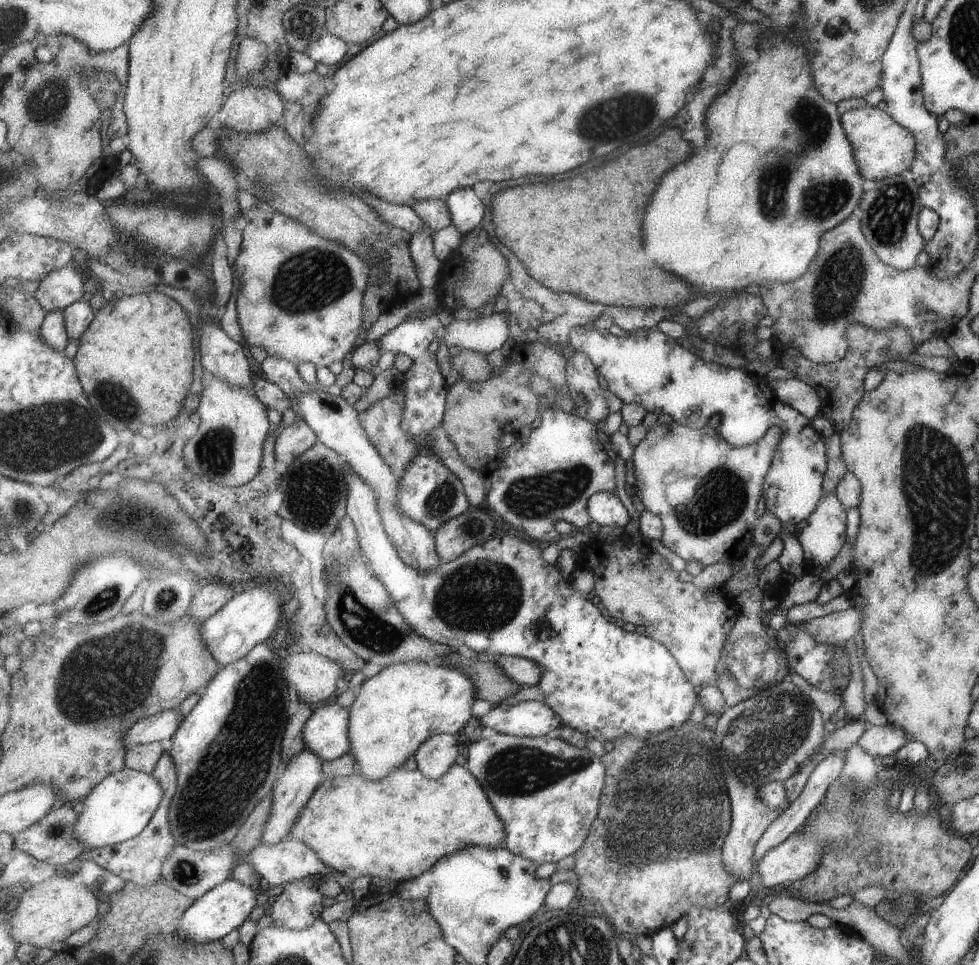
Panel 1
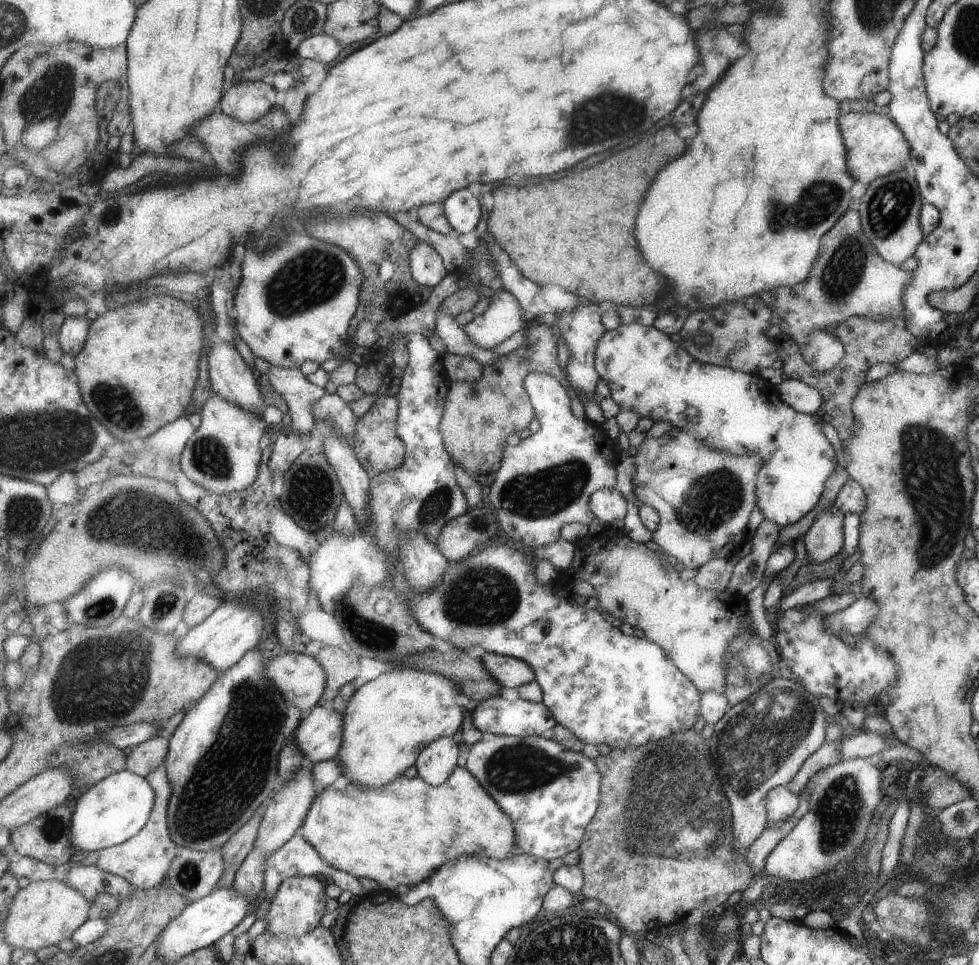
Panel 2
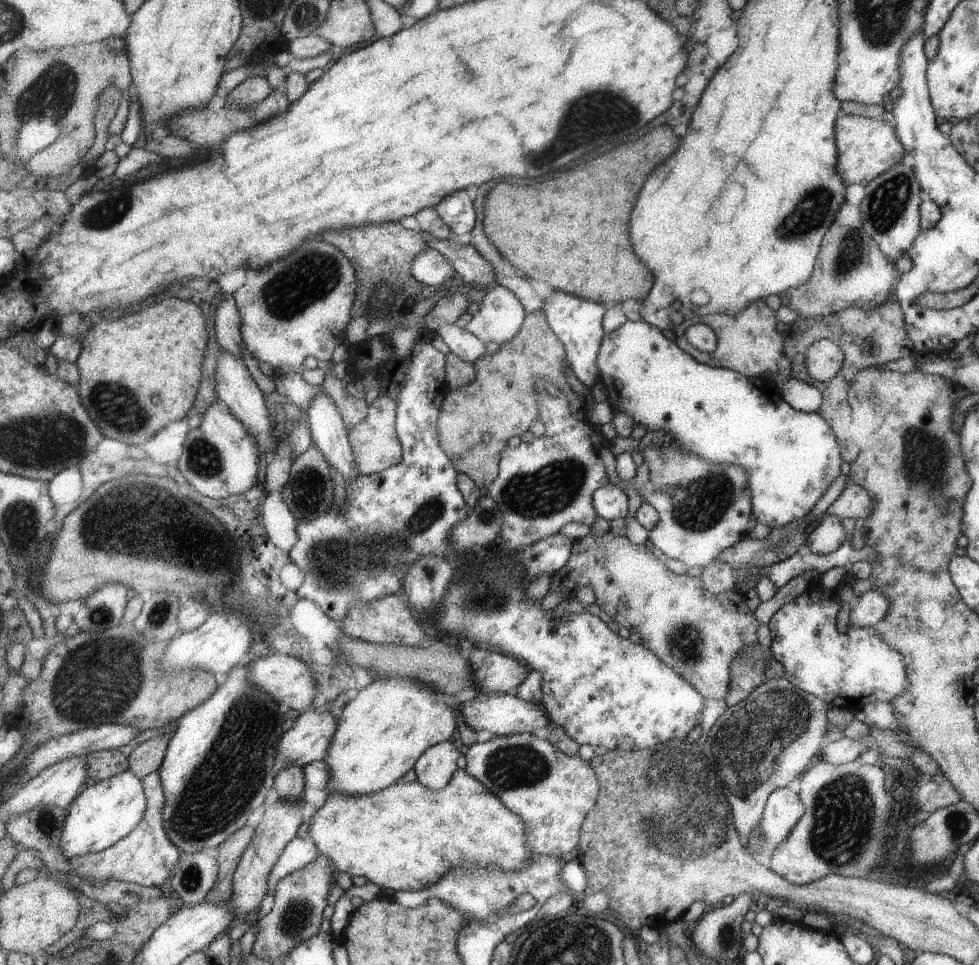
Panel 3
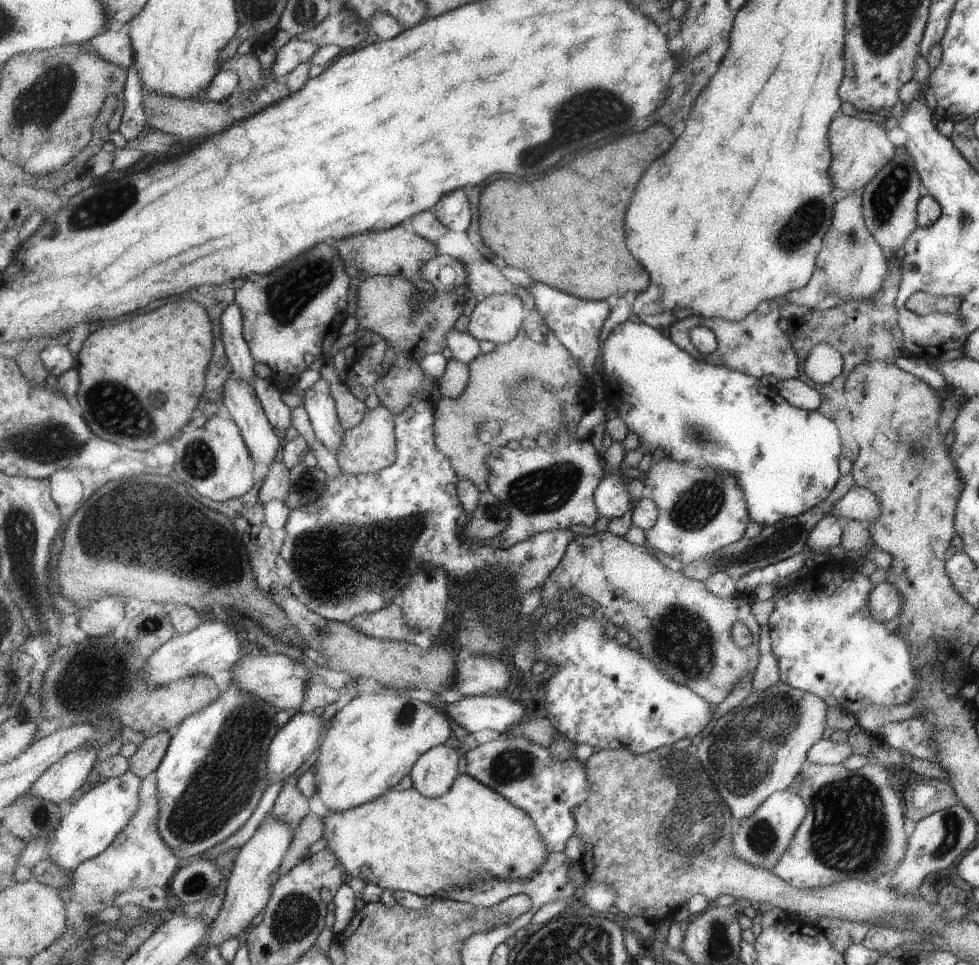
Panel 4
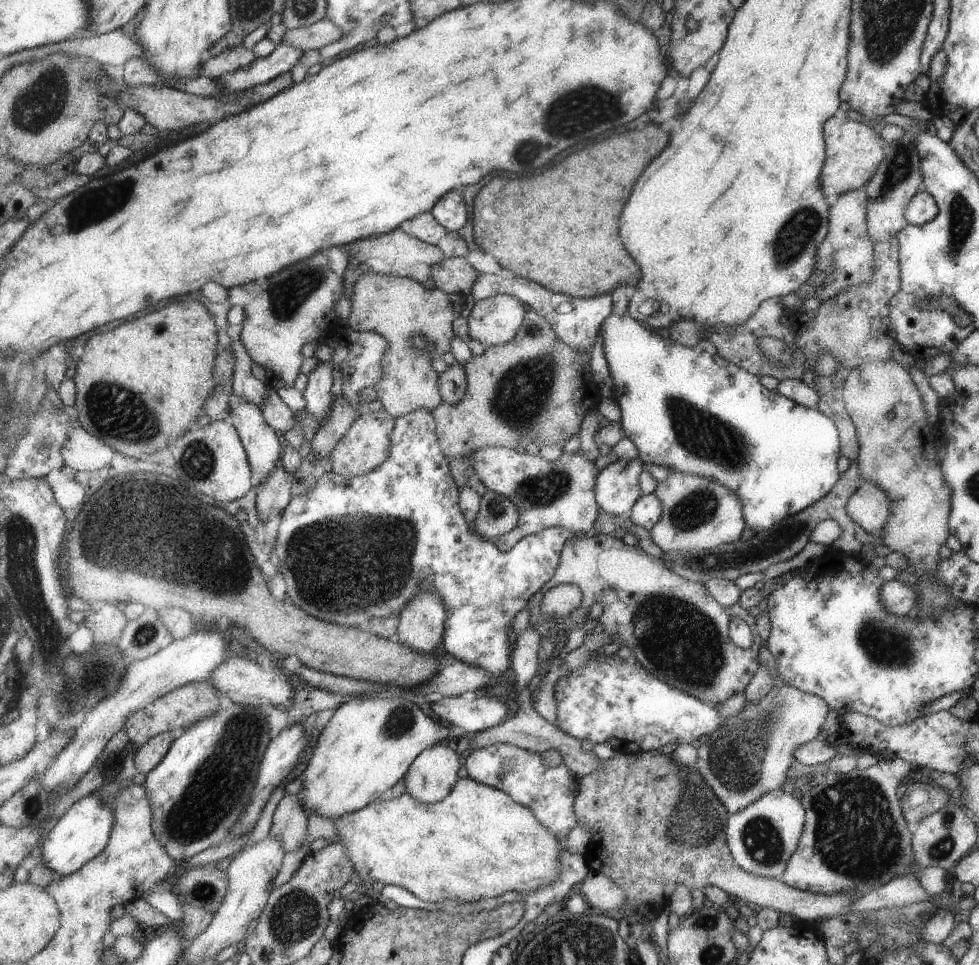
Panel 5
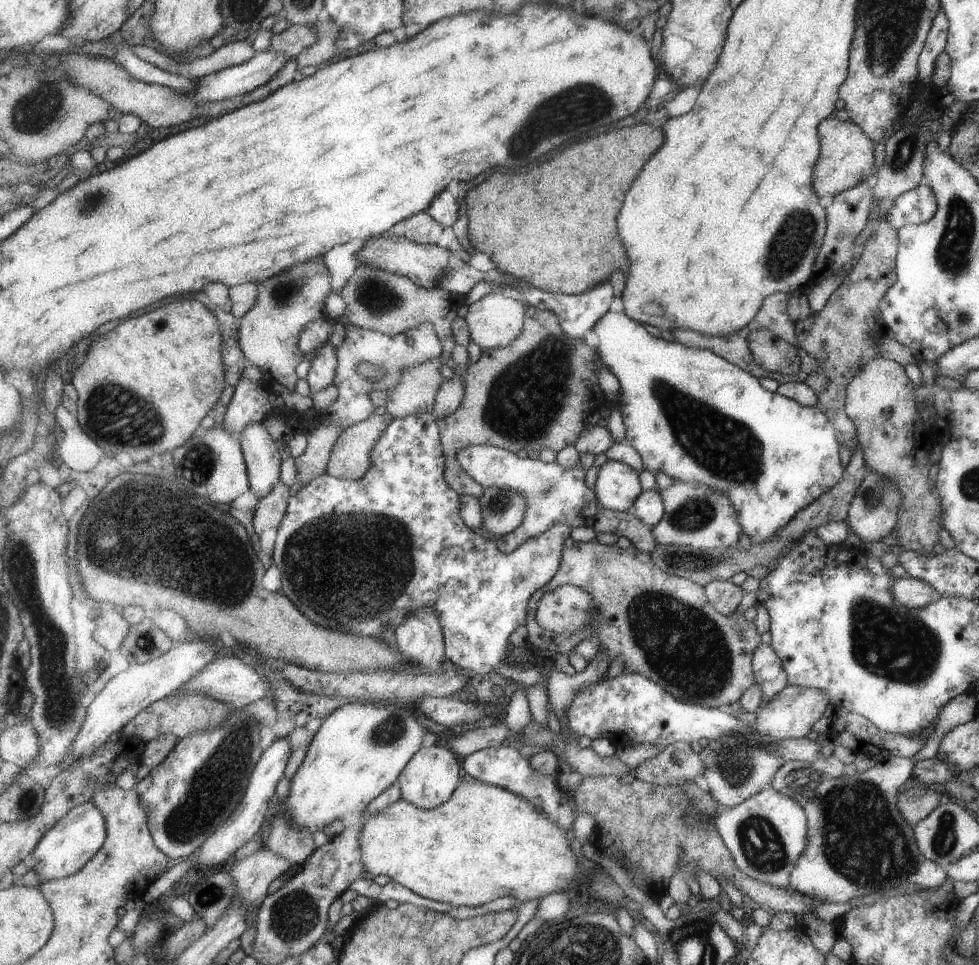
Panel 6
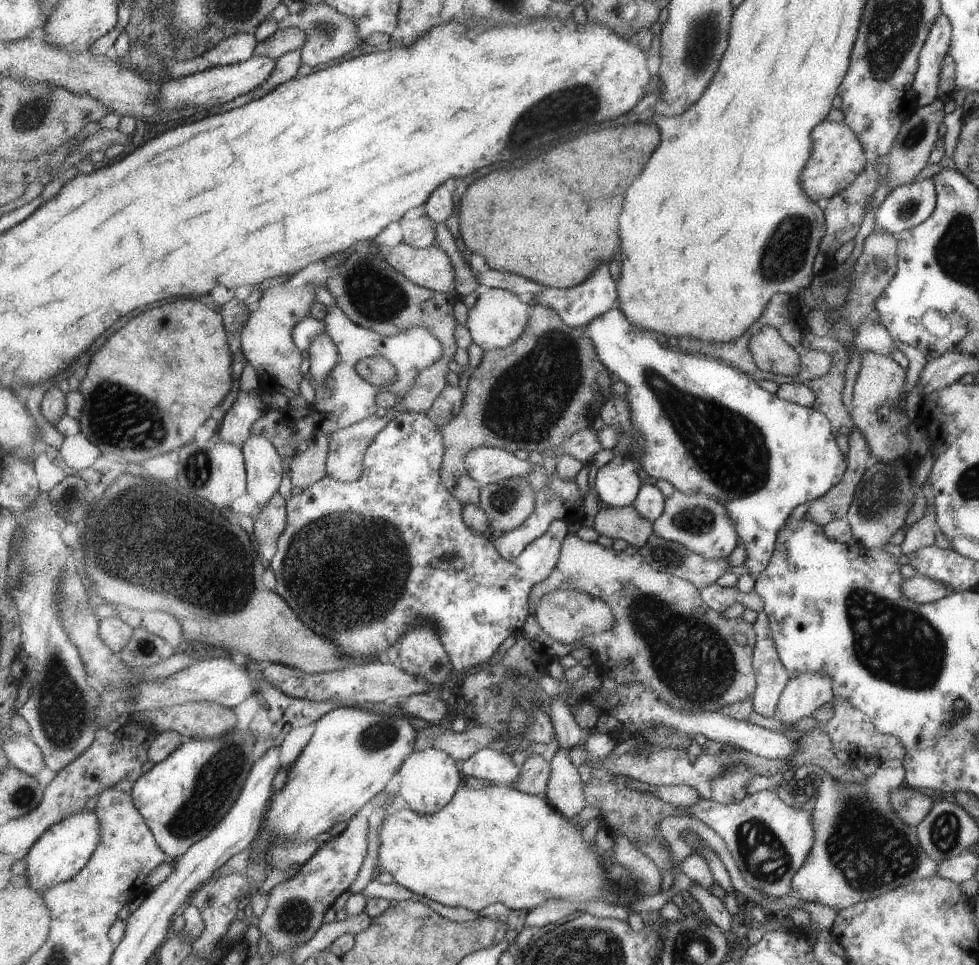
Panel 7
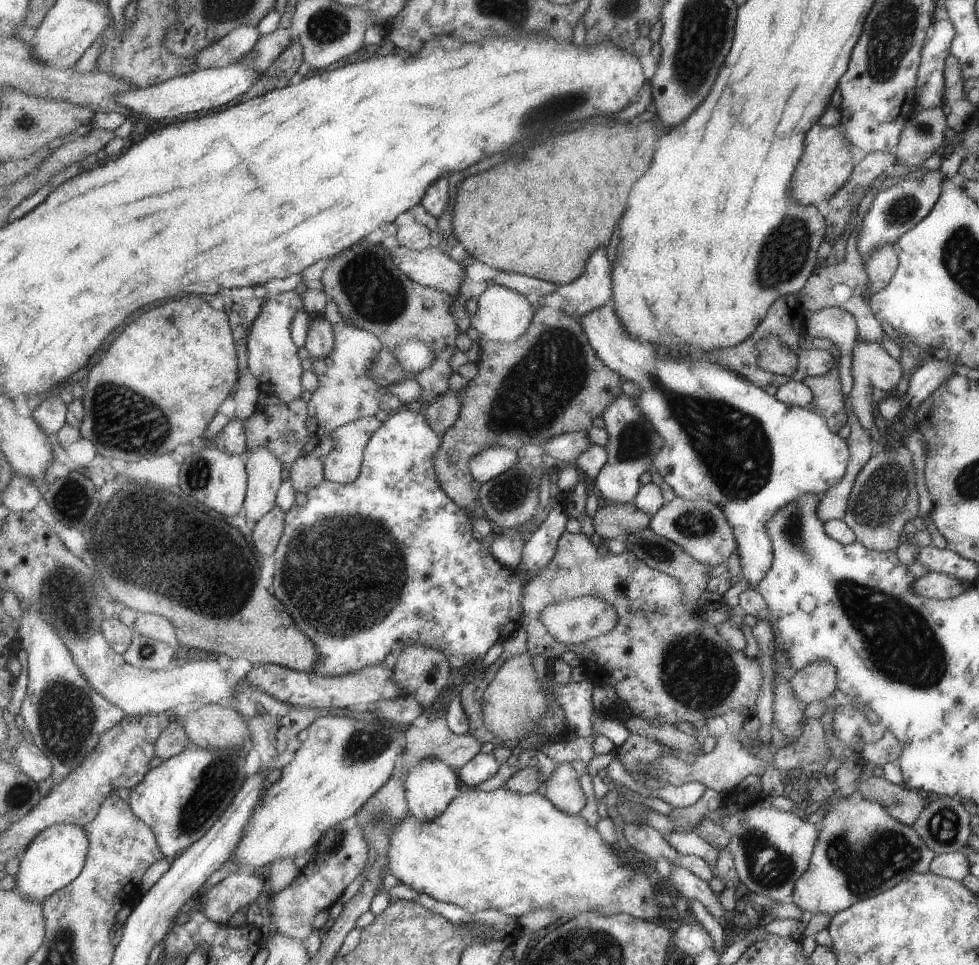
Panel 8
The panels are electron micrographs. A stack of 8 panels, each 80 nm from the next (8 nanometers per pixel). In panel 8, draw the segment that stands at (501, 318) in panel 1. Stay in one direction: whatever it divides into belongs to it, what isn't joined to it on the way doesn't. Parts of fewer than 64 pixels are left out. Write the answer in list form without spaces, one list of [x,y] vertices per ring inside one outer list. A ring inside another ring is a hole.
[[[497,284],[489,285],[478,298],[478,311],[471,318],[471,326],[478,332],[480,344],[487,341],[512,343],[519,340],[534,319],[533,306],[527,296]]]

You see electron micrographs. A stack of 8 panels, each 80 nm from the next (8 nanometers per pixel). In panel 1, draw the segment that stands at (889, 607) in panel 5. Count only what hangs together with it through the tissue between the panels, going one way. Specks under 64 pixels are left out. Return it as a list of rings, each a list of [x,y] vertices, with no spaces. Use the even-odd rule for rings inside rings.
[[[852,605],[846,610],[829,613],[825,616],[799,622],[816,643],[828,645],[843,644],[860,630],[862,608]]]

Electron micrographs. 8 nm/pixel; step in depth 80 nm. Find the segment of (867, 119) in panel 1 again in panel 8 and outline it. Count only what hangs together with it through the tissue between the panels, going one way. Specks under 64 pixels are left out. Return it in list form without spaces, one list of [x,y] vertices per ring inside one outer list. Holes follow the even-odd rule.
[[[815,126],[811,132],[807,132],[807,142],[804,144],[804,150],[799,159],[799,168],[795,170],[790,184],[790,197],[801,205],[814,205],[823,200],[831,198],[839,188],[845,186],[846,180],[850,178],[856,161],[851,156],[849,150],[849,141],[843,136],[843,132],[838,127]]]

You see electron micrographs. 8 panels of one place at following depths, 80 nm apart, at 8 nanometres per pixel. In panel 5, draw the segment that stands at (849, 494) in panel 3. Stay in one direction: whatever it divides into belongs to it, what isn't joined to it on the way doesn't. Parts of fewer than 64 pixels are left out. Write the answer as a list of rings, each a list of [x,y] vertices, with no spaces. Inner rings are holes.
[[[862,482],[845,502],[847,517],[875,537],[879,528],[887,524],[890,508],[885,492],[873,482]]]

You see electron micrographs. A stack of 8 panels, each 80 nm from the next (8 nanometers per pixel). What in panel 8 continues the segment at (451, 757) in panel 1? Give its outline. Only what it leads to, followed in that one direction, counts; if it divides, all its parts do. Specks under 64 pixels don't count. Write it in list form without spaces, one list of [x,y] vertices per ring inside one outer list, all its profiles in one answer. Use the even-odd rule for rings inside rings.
[[[437,756],[423,758],[421,762],[417,762],[411,768],[411,772],[405,780],[405,796],[409,804],[410,814],[422,822],[431,822],[431,820],[439,818],[443,812],[447,811],[451,802],[457,798],[457,794],[463,786],[455,768],[451,768],[449,764],[445,764]]]

